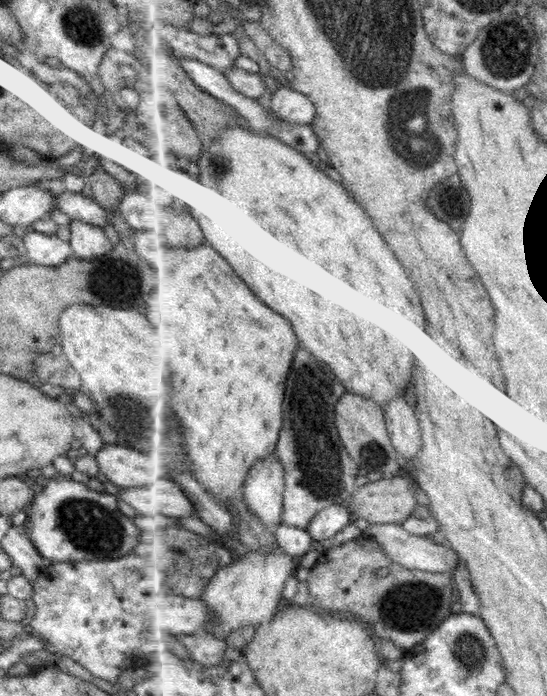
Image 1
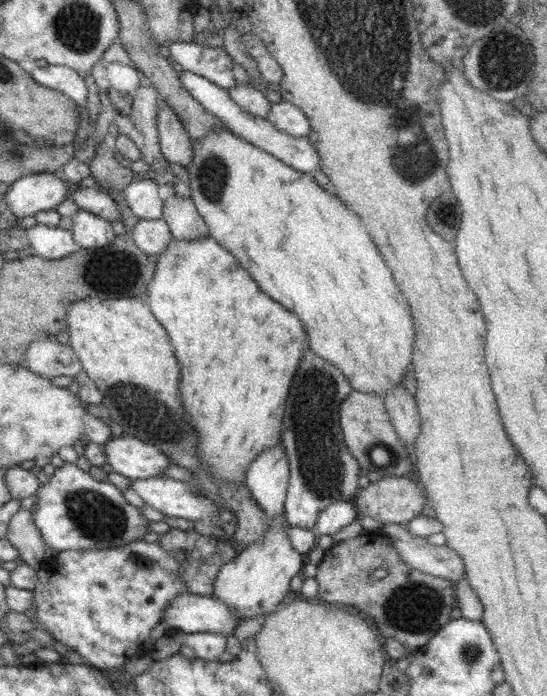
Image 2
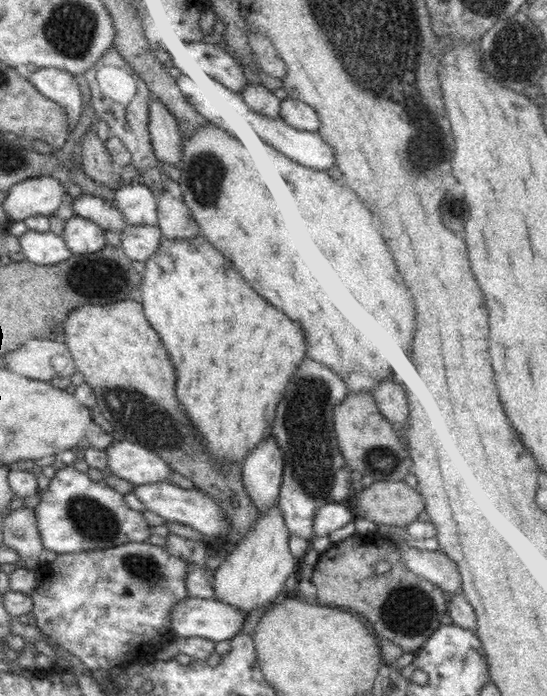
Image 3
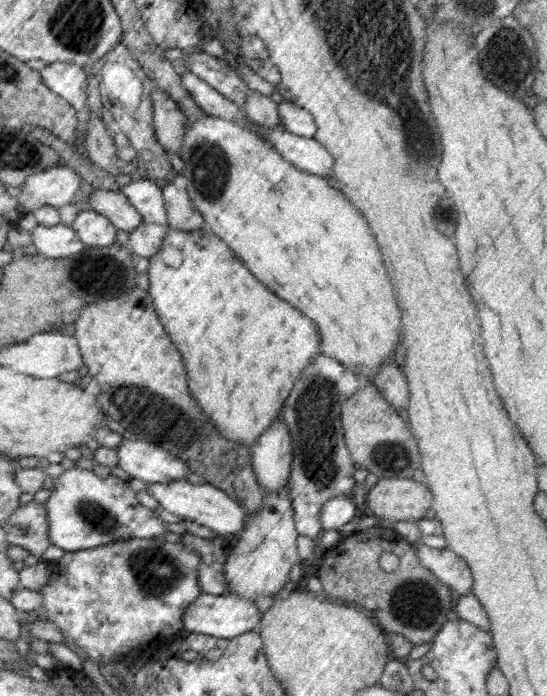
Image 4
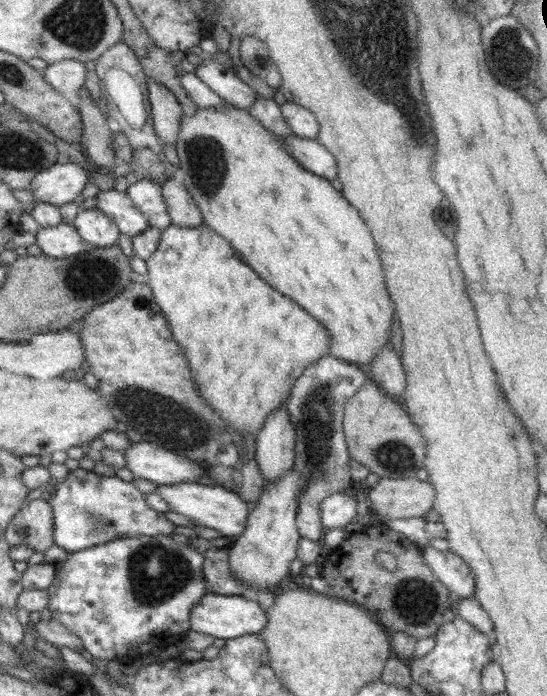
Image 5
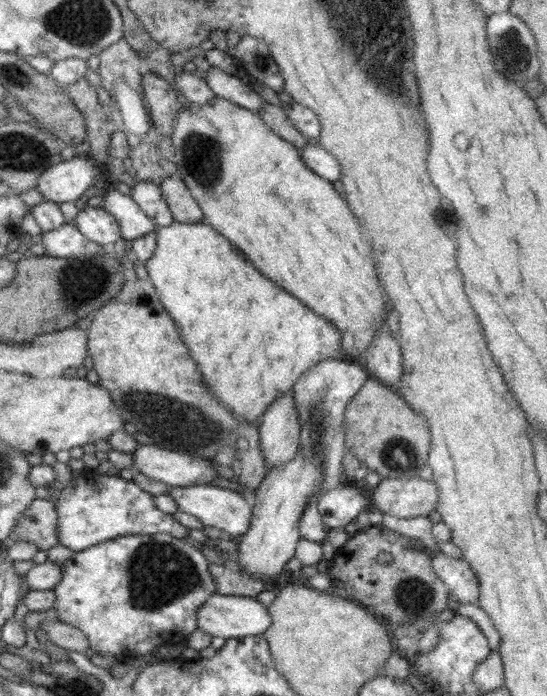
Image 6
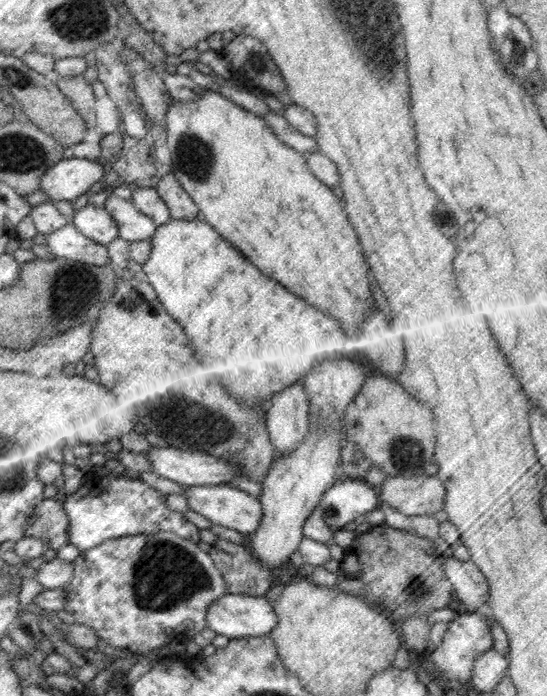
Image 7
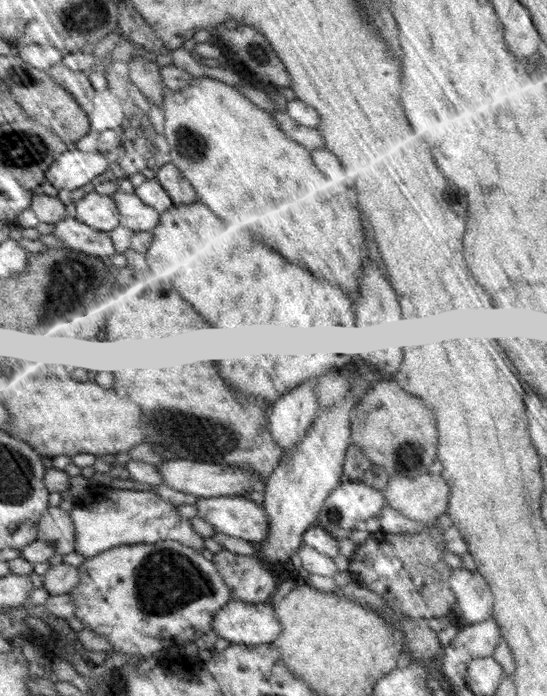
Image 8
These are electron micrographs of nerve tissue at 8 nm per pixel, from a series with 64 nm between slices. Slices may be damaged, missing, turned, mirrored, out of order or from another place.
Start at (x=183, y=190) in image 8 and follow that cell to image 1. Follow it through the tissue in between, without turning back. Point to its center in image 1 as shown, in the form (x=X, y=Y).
(x=182, y=231)

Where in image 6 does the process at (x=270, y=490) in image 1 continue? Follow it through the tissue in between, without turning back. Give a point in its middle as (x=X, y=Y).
(x=279, y=431)

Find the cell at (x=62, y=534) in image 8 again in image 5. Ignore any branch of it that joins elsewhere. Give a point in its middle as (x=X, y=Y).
(x=33, y=525)

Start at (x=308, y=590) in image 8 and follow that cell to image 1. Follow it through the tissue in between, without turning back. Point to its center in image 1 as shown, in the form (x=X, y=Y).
(x=310, y=665)

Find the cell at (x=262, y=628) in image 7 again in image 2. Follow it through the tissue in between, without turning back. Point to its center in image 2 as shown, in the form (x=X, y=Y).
(x=191, y=614)

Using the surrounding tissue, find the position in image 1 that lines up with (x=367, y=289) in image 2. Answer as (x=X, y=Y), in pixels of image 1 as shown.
(x=372, y=275)

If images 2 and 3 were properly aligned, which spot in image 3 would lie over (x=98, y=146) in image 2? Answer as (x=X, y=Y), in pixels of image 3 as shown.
(x=90, y=151)

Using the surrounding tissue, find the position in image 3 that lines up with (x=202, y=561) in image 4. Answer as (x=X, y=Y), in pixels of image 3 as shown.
(x=196, y=565)

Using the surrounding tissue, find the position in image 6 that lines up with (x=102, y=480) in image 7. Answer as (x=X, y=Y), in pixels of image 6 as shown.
(x=98, y=481)

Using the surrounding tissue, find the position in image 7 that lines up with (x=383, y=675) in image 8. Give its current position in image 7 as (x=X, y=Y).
(x=383, y=665)

